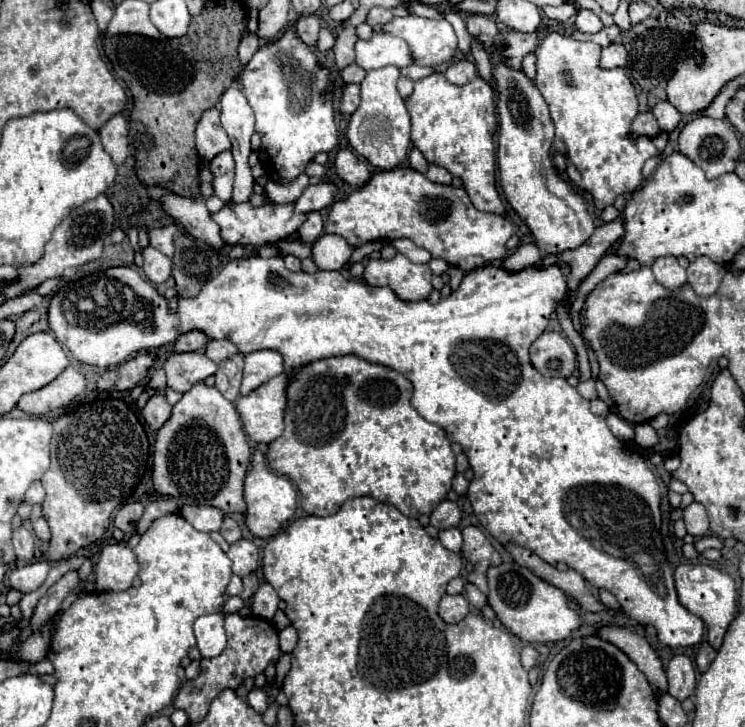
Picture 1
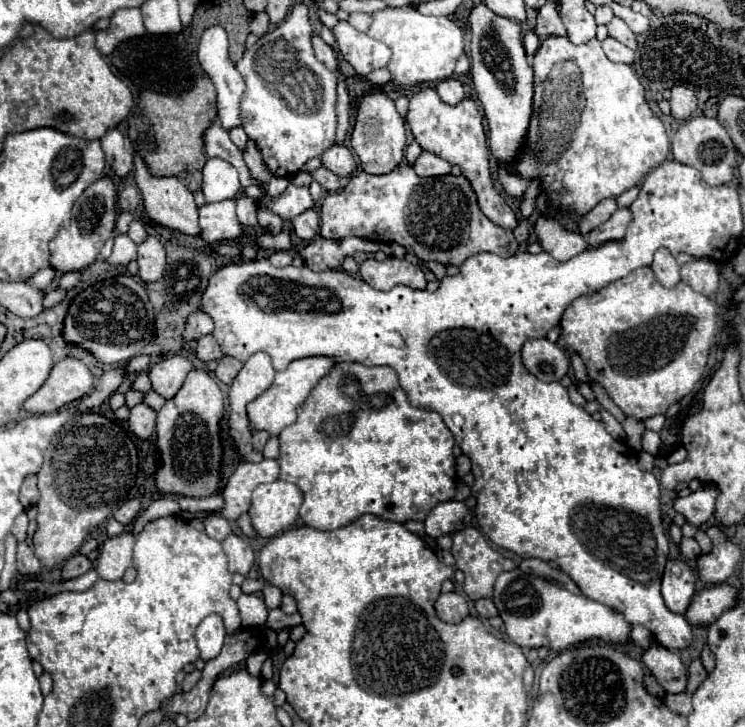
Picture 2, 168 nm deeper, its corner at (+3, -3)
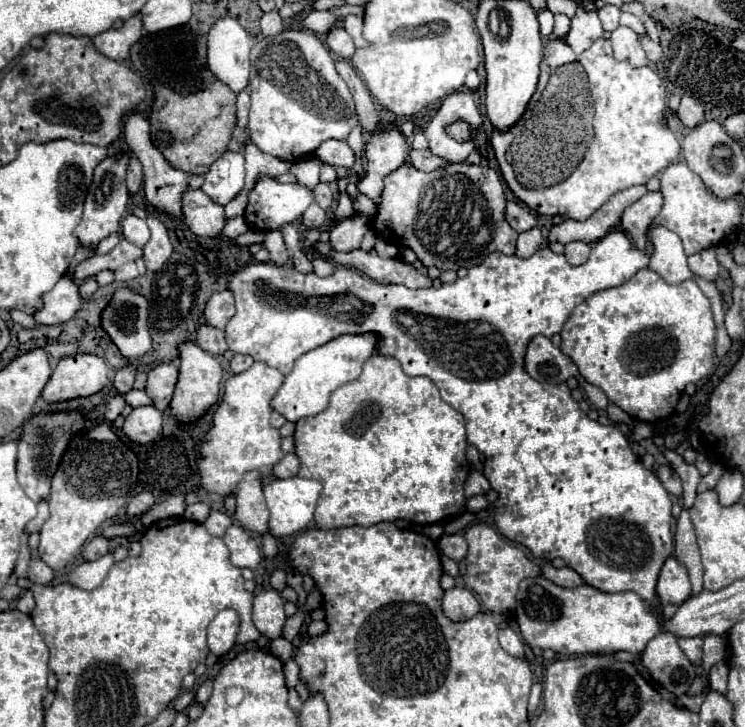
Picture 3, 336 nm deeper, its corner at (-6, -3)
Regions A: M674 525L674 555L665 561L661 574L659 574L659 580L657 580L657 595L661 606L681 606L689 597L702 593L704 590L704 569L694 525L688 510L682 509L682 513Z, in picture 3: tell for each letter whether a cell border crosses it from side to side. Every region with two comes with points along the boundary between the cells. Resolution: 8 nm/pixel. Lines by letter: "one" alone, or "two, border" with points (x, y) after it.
A: two, border (673, 556), (687, 569), (692, 594)

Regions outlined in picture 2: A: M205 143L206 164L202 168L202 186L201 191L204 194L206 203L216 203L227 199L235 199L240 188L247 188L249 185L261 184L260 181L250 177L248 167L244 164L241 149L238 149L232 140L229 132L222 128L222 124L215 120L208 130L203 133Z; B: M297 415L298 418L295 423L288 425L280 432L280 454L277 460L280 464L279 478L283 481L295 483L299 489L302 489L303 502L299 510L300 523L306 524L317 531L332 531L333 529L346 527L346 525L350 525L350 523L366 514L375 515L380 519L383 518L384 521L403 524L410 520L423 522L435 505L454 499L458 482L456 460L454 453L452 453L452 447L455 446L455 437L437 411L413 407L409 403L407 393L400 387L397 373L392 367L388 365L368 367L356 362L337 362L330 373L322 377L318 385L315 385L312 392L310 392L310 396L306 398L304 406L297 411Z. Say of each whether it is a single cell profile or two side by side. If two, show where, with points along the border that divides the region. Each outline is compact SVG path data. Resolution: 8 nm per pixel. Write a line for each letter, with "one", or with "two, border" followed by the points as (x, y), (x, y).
A: two, border (207, 158), (218, 157), (227, 160), (237, 171), (238, 180), (242, 187)
B: one

